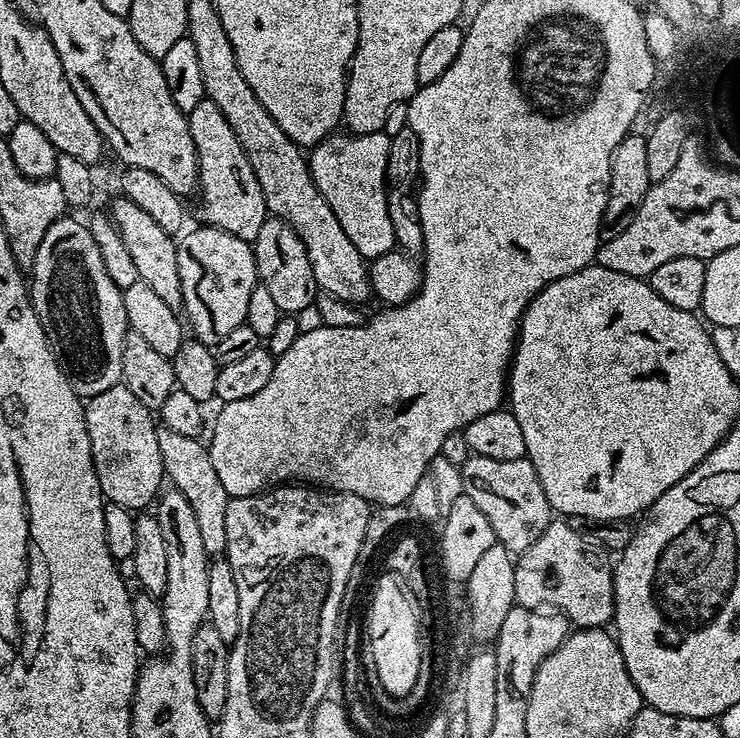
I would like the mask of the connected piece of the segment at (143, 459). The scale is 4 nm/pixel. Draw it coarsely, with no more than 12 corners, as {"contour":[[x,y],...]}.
{"contour":[[121,382],[87,397],[105,501],[147,509],[166,484],[158,424]]}

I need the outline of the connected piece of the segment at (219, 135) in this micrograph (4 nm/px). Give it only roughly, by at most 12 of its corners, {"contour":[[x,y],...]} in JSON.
{"contour":[[212,100],[187,117],[201,221],[254,242],[270,213]]}

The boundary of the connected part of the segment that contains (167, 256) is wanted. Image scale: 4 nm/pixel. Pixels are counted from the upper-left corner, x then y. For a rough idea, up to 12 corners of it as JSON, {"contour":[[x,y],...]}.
{"contour":[[123,194],[112,221],[142,280],[183,309],[176,240]]}

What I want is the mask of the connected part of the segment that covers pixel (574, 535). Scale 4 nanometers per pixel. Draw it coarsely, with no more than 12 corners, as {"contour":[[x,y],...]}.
{"contour":[[568,522],[516,556],[516,604],[613,623],[613,565]]}

